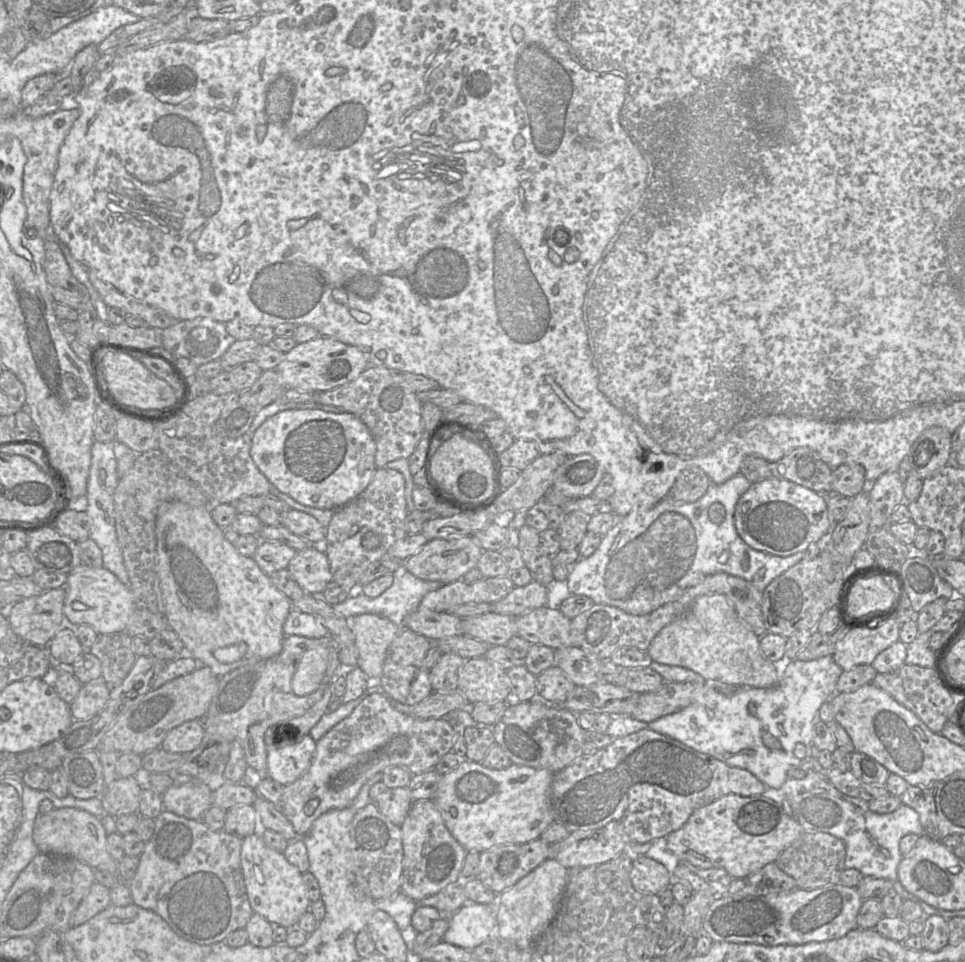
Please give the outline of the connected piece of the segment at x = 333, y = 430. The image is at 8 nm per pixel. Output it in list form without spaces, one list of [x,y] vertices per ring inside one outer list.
[[[287,409],[267,418],[253,433],[250,448],[258,469],[279,491],[305,506],[333,510],[355,499],[371,482],[376,471],[375,452],[376,443],[357,416],[319,409]]]

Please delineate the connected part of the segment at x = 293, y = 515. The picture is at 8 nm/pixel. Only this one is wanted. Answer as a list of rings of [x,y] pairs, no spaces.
[[[291,508],[280,513],[280,519],[282,526],[313,545],[321,545],[325,539],[326,528],[305,512]]]

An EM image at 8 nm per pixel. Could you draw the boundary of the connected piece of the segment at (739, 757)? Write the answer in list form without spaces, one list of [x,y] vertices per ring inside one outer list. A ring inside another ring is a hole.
[[[830,655],[810,661],[794,659],[788,664],[778,683],[772,687],[737,688],[733,694],[710,689],[702,699],[649,723],[639,721],[631,715],[614,716],[606,733],[619,738],[642,729],[650,729],[731,767],[748,770],[767,788],[780,789],[791,768],[798,768],[813,758],[813,726],[816,721],[820,721],[818,711],[837,692],[837,682],[842,672]],[[766,734],[775,737],[781,747],[766,747],[763,743],[763,736]],[[797,744],[803,744],[806,748],[803,759],[794,755]]]

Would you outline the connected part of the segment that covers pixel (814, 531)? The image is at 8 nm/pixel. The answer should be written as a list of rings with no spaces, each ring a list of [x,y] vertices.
[[[767,478],[751,483],[739,498],[734,512],[734,525],[749,547],[787,557],[804,552],[811,543],[822,539],[829,531],[831,519],[823,495],[788,480]]]

